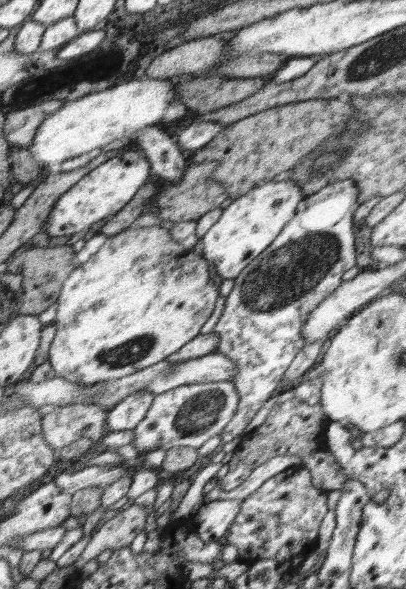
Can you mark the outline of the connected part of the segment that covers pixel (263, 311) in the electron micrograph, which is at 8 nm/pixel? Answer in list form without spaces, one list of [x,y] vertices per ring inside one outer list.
[[[354,180],[332,181],[313,195],[305,197],[297,205],[297,213],[292,216],[282,233],[274,239],[258,258],[248,263],[245,269],[234,279],[234,287],[224,303],[224,311],[216,326],[211,330],[218,337],[214,353],[221,353],[232,360],[236,366],[234,377],[229,381],[238,392],[239,402],[234,417],[221,433],[222,443],[232,441],[243,433],[244,428],[256,415],[256,412],[272,397],[272,391],[280,384],[295,355],[305,346],[301,331],[316,307],[343,282],[346,271],[356,266],[356,251],[353,213],[357,204],[358,190]]]

